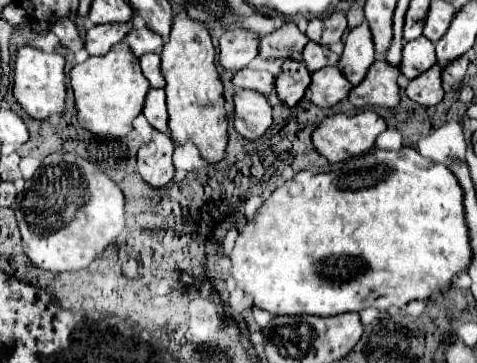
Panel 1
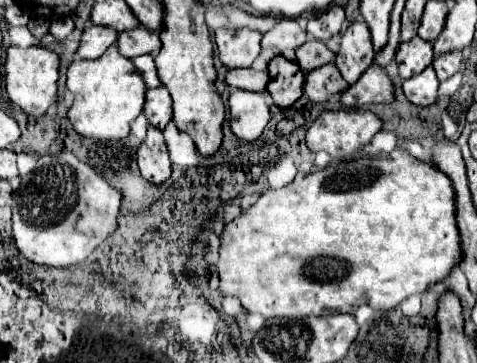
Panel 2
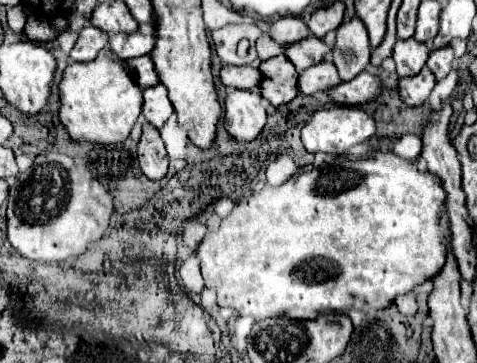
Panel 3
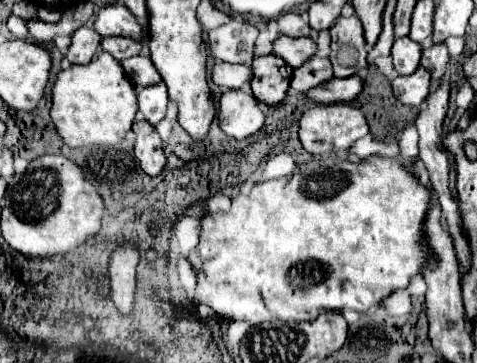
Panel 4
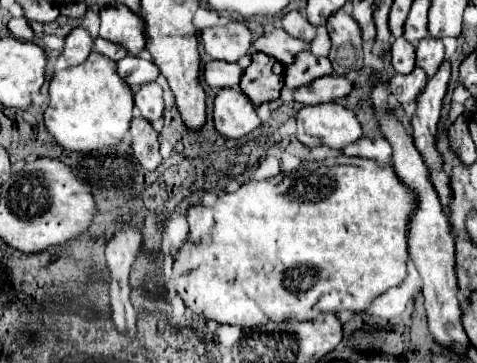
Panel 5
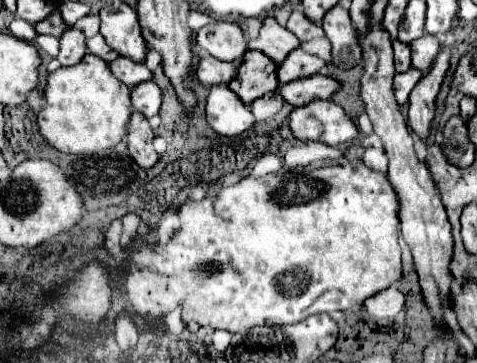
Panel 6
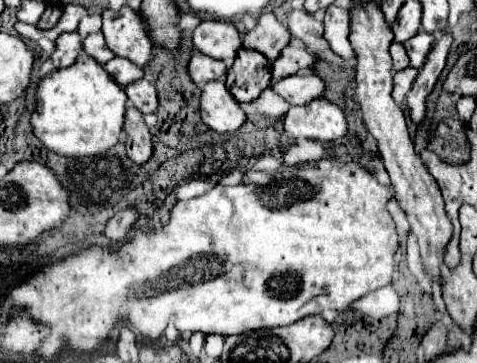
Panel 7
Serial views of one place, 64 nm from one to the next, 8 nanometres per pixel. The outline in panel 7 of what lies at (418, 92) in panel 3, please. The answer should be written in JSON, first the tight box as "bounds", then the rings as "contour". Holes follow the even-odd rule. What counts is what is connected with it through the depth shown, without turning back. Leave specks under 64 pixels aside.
{"bounds":[392,66,418,106],"contour":[[[408,66],[406,70],[400,70],[400,72],[394,74],[394,92],[392,92],[392,96],[394,96],[398,106],[404,102],[404,98],[408,94],[412,82],[416,80],[416,76],[418,76],[418,70],[412,68],[412,66]]]}

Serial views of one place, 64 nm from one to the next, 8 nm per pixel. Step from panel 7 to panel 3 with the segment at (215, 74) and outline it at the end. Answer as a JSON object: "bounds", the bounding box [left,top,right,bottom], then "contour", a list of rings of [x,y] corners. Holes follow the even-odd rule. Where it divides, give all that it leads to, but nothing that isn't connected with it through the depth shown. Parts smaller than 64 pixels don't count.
{"bounds":[220,66,262,90],"contour":[[[222,66],[220,70],[222,84],[226,88],[240,88],[240,90],[256,90],[262,80],[262,72],[252,66],[244,68],[232,68],[232,66]]]}

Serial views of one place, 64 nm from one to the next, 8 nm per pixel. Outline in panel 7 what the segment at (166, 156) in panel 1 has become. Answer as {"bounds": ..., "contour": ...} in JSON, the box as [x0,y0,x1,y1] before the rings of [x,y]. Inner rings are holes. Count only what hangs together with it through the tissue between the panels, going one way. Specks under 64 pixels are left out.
{"bounds":[124,106,154,164],"contour":[[[130,106],[126,112],[124,132],[126,132],[126,152],[130,160],[134,160],[136,164],[146,164],[154,152],[152,136],[142,114],[134,106]]]}

